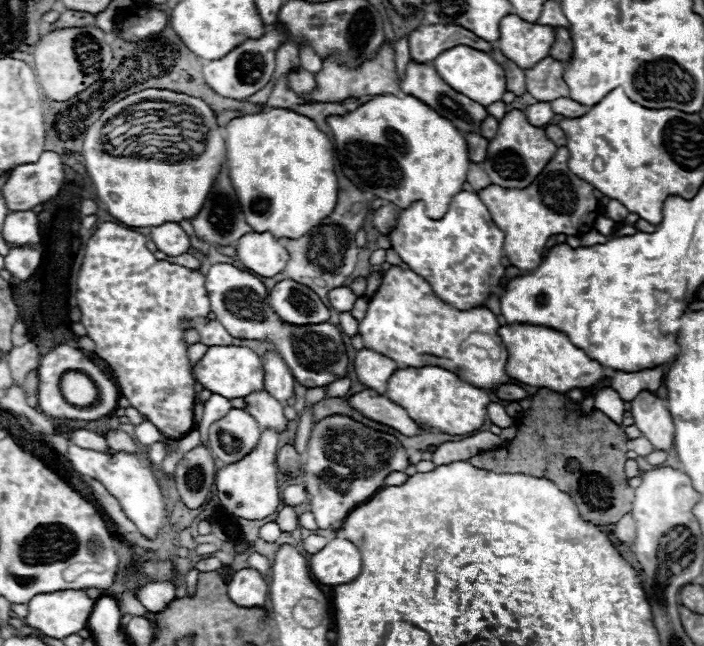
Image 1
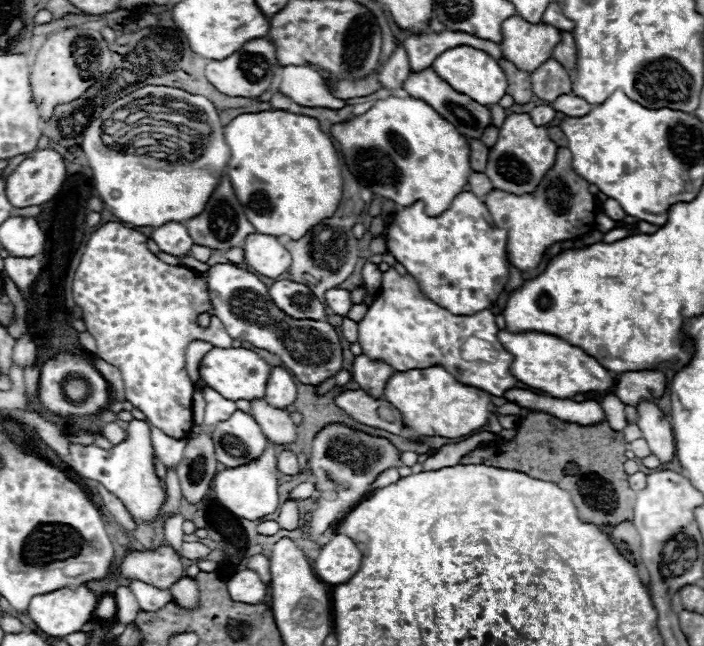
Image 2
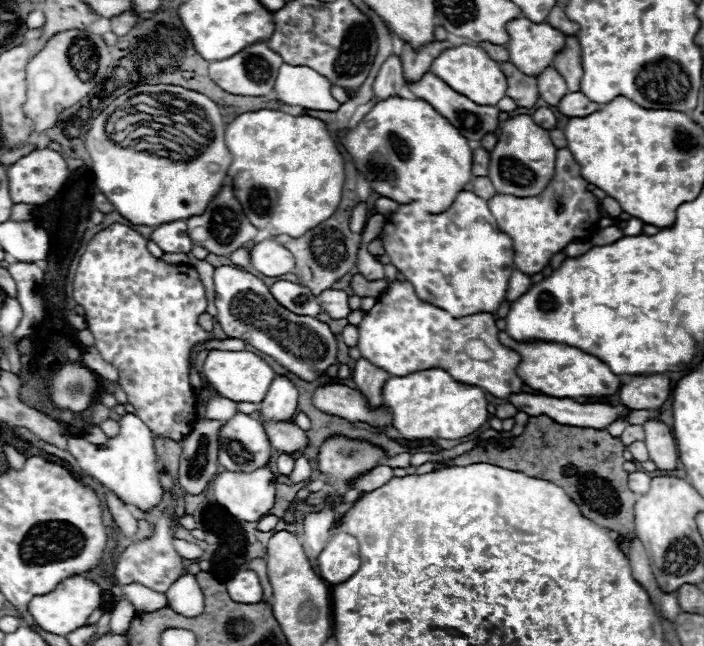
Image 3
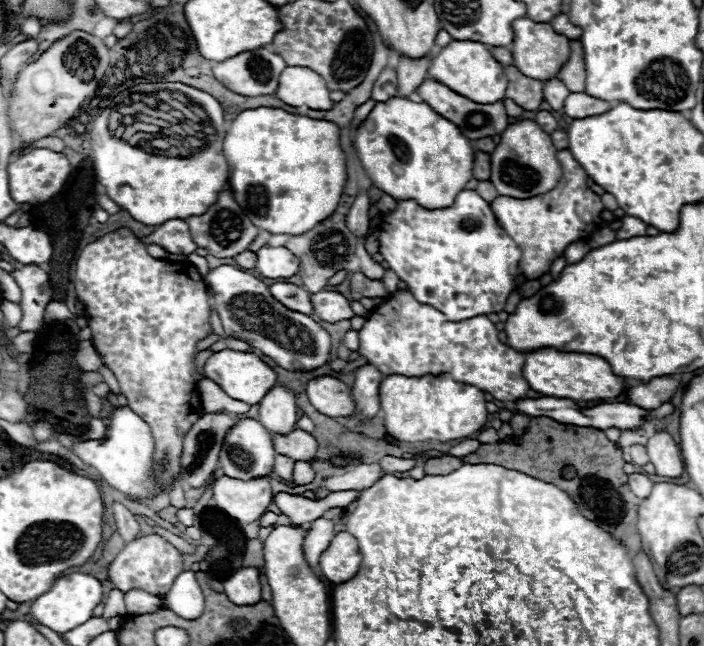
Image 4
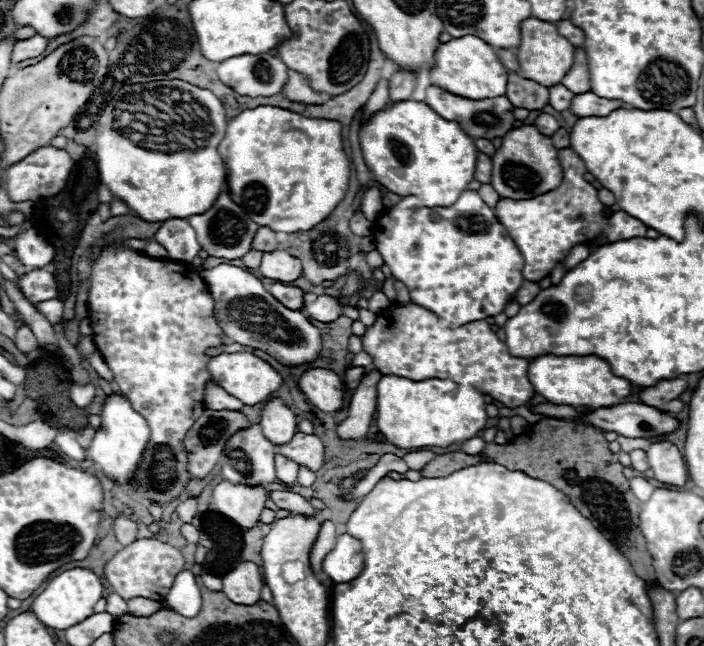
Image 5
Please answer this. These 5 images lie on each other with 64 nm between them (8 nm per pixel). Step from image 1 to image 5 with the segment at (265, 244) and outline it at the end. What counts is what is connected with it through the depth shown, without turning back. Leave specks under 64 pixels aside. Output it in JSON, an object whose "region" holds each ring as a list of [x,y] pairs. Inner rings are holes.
{"region":[[[278,248],[272,252],[262,252],[262,262],[260,262],[260,274],[264,278],[272,278],[278,282],[292,282],[300,278],[302,274],[302,264],[298,258],[290,256],[286,250]]]}

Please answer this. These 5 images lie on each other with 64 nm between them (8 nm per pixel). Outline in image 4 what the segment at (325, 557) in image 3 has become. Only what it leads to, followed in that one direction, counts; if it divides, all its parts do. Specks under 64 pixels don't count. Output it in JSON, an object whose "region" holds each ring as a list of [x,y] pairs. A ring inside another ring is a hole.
{"region":[[[338,532],[320,556],[320,570],[330,582],[346,582],[356,576],[362,562],[358,540],[348,532]]]}

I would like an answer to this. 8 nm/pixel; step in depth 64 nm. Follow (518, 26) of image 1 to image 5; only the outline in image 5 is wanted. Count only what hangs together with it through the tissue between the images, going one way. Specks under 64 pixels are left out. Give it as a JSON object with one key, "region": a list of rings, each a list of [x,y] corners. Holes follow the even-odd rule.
{"region":[[[528,18],[520,24],[520,46],[514,54],[518,58],[520,74],[524,78],[530,78],[542,86],[552,86],[558,84],[564,78],[564,74],[570,70],[574,60],[574,46],[556,32],[556,26],[552,22]]]}

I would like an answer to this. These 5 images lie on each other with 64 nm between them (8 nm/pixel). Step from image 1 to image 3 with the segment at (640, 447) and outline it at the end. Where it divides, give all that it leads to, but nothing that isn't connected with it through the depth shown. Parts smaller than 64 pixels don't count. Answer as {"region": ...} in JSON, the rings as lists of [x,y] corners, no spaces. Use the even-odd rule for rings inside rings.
{"region":[[[632,442],[632,444],[628,446],[628,450],[632,452],[632,456],[634,456],[636,462],[644,462],[644,460],[648,460],[648,448],[646,448],[644,442]]]}

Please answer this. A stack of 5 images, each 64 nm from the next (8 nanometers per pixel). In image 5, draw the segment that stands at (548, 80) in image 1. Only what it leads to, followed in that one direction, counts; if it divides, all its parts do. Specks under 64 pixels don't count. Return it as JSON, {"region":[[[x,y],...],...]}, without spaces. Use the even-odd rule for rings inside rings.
{"region":[[[554,84],[548,88],[548,96],[550,96],[550,106],[558,112],[562,110],[568,110],[570,108],[570,98],[572,98],[572,92],[562,86],[562,84]]]}

